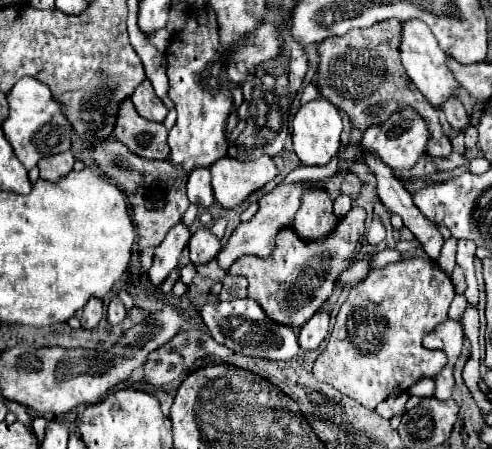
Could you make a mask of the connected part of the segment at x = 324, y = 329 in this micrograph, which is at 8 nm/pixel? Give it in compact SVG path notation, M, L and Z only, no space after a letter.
M317 311L299 331L297 331L297 341L303 351L313 351L317 349L323 339L329 333L329 315L323 311Z

